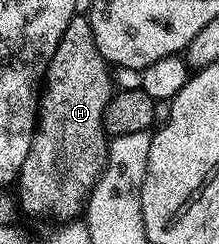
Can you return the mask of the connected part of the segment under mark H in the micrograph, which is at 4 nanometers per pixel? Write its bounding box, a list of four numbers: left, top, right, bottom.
[16,16,116,223]

